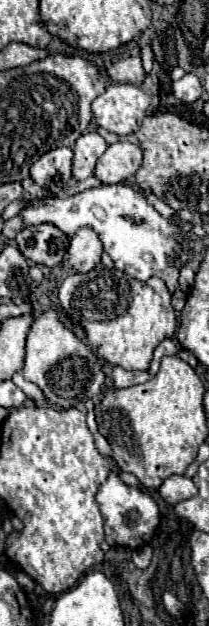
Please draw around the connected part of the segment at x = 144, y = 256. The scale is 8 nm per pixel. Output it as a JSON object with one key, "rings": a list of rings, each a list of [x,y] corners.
{"rings":[[[110,184],[84,190],[80,194],[68,198],[42,198],[30,202],[22,212],[22,218],[28,226],[32,224],[54,224],[66,236],[74,236],[80,228],[92,228],[106,254],[114,260],[116,270],[126,272],[136,280],[148,280],[152,276],[162,278],[166,288],[174,292],[178,288],[178,272],[180,268],[172,264],[174,258],[180,256],[184,234],[180,230],[178,216],[164,218],[154,210],[144,198],[144,194],[128,184]]]}

